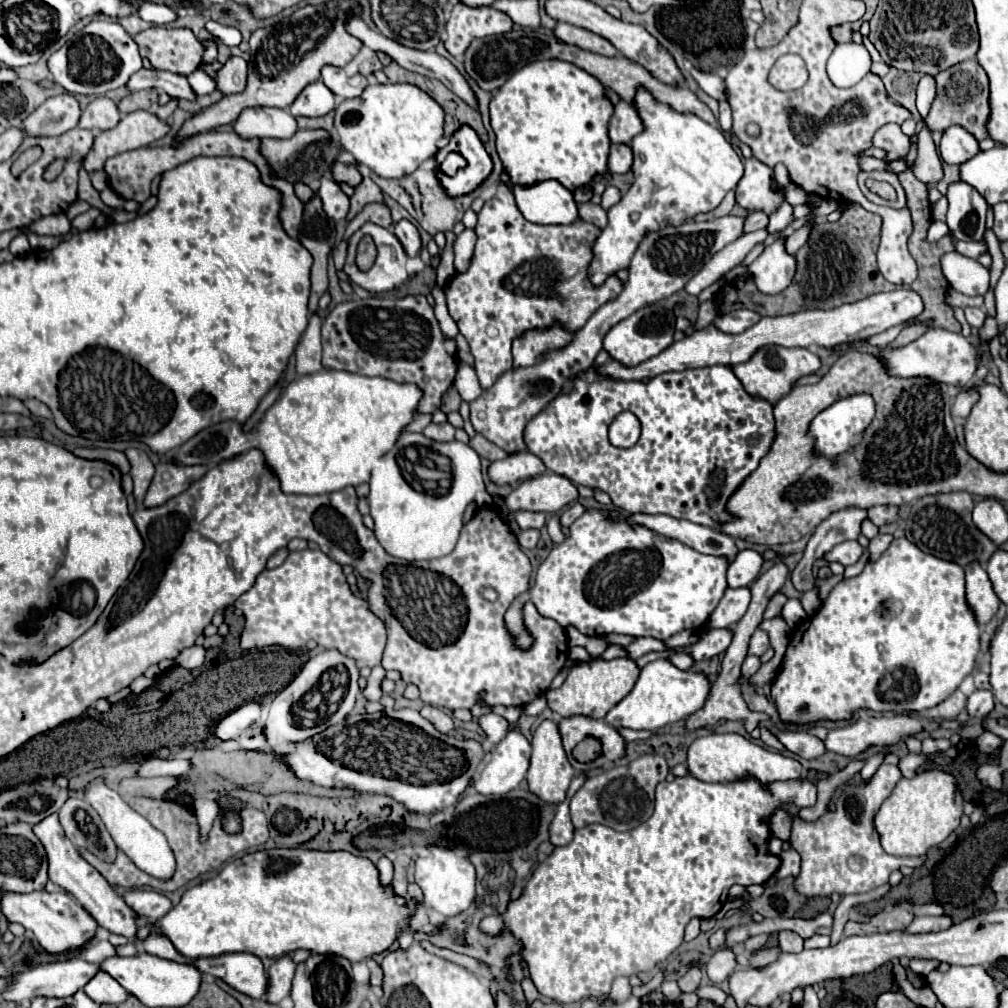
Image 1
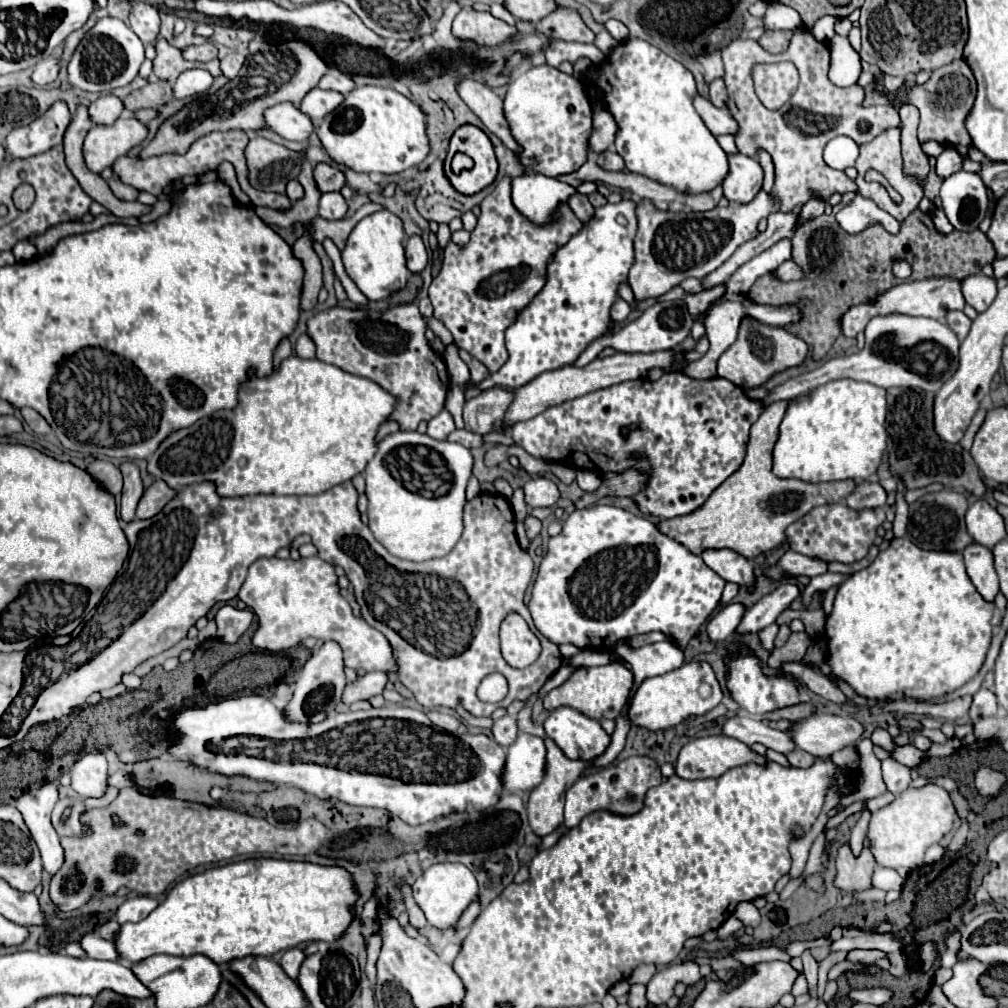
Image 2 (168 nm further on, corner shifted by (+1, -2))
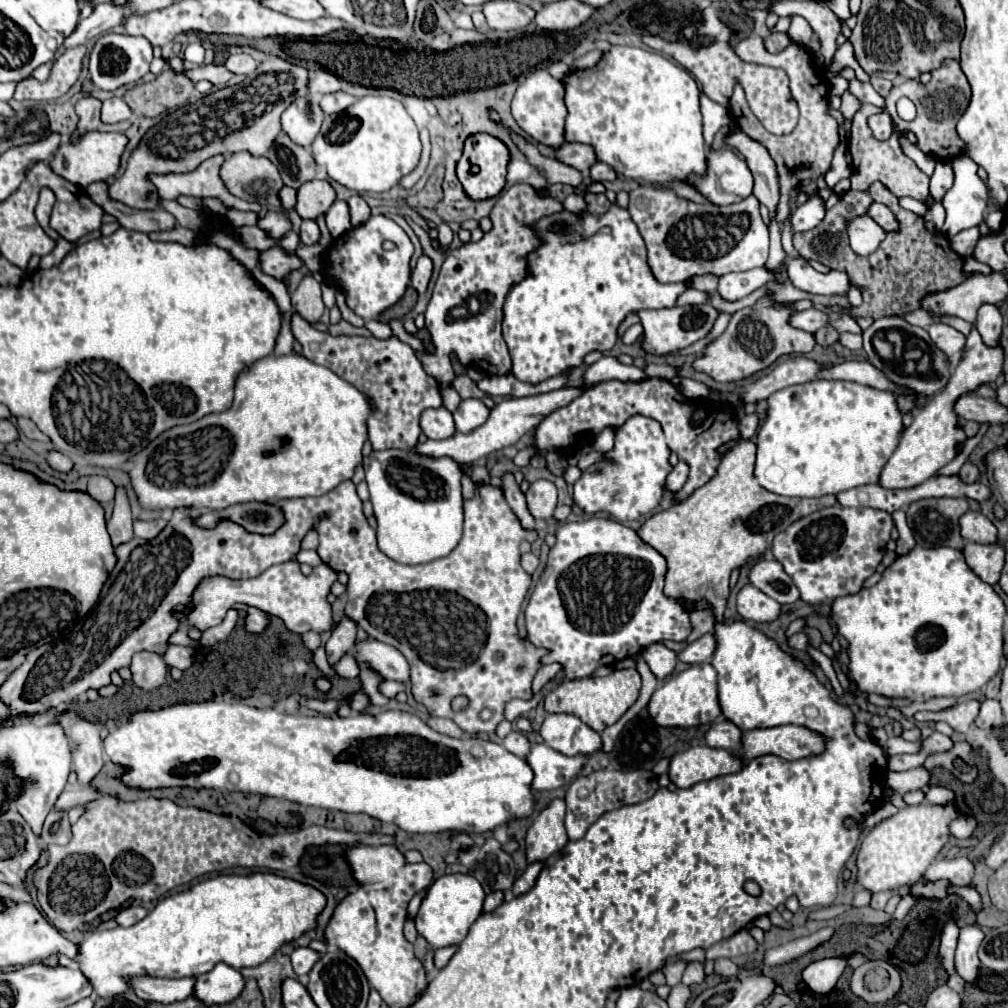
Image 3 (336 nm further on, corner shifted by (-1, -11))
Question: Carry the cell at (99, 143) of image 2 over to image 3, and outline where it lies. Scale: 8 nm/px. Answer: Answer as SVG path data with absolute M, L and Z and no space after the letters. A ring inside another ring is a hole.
M92 131L92 133L86 133L84 137L80 137L80 141L60 145L60 149L56 151L50 165L64 179L68 179L74 185L80 185L82 189L86 189L94 181L106 181L108 177L116 175L116 171L120 169L120 157L122 157L126 145L128 145L128 137L124 133Z

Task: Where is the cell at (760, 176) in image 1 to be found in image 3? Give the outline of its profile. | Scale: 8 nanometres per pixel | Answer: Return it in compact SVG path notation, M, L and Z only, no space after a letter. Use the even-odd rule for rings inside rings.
M730 149L710 151L708 153L708 171L704 177L690 177L690 185L694 185L704 197L708 197L714 205L732 205L752 195L754 177L748 169L746 161L734 155Z

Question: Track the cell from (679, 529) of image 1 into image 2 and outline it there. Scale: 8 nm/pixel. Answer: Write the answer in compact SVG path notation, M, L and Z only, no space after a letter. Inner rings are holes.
M706 550L702 554L702 560L714 572L718 572L726 582L734 582L738 586L744 586L748 592L754 592L756 574L754 574L754 566L748 558L744 558L732 550Z

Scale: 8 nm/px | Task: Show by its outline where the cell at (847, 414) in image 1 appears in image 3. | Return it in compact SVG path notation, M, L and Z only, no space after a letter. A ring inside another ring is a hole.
M826 379L780 389L768 397L768 419L756 437L756 479L764 489L788 497L836 495L852 487L876 483L886 461L898 447L900 429L902 415L896 409L892 391L880 391L852 381Z

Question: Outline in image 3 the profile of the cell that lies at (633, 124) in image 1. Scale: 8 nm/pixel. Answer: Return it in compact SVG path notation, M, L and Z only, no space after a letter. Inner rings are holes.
M564 143L556 151L556 159L576 167L586 177L584 181L588 181L590 167L596 163L596 151L592 145L586 145L586 143Z

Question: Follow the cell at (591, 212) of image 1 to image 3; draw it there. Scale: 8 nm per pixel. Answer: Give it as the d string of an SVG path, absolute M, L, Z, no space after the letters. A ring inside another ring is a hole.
M572 193L572 195L568 195L568 197L564 199L564 209L570 211L570 213L574 213L574 215L580 215L580 213L586 211L586 201L584 201L582 195Z

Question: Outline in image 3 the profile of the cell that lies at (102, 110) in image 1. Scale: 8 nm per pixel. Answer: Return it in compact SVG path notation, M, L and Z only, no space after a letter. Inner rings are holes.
M112 97L112 99L102 103L102 121L104 123L118 123L118 121L124 121L124 119L130 119L130 117L132 117L132 111L124 103L124 99Z

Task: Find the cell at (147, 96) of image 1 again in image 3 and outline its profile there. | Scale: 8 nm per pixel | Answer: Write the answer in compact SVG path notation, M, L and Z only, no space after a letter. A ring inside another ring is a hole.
M164 69L152 83L128 89L124 101L136 115L158 117L166 111L182 107L192 97L192 93L194 93L194 83L188 77Z

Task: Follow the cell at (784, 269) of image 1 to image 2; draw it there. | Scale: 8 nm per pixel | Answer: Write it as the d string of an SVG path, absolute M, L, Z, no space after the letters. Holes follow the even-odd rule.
M786 260L786 262L776 270L776 276L778 276L780 280L788 282L788 280L802 280L804 272L802 272L802 268L798 268L798 264L794 264L794 260Z

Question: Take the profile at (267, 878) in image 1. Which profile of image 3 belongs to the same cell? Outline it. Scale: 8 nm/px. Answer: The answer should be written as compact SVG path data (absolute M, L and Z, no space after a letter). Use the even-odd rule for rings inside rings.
M250 873L250 875L218 875L192 885L182 893L174 893L162 901L136 925L116 927L110 931L94 931L80 943L80 957L76 957L78 969L94 985L94 993L100 997L114 997L128 991L128 979L134 975L152 977L196 977L208 973L218 961L234 969L262 965L282 945L296 941L300 935L318 927L318 915L326 907L326 895L308 883L300 883L274 873Z

